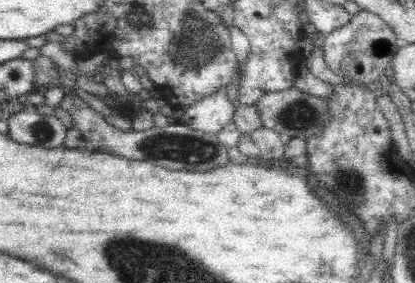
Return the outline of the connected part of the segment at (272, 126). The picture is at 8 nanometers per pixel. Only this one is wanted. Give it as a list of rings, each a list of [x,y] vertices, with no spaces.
[[[294,87],[290,90],[273,91],[263,95],[254,108],[258,111],[261,127],[278,133],[284,144],[293,137],[306,140],[313,135],[326,122],[328,110],[323,98],[305,95]]]

